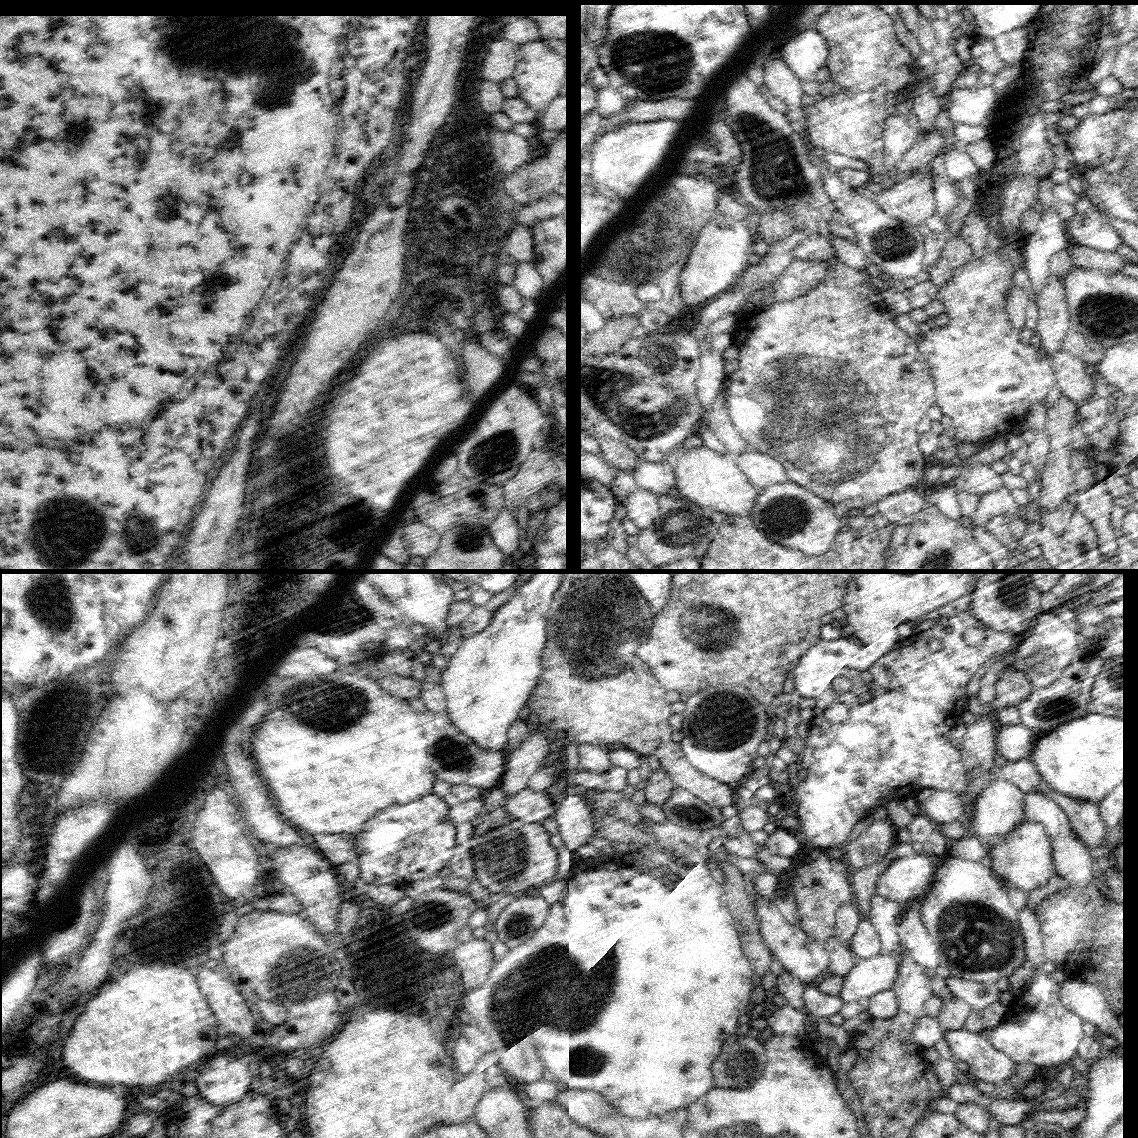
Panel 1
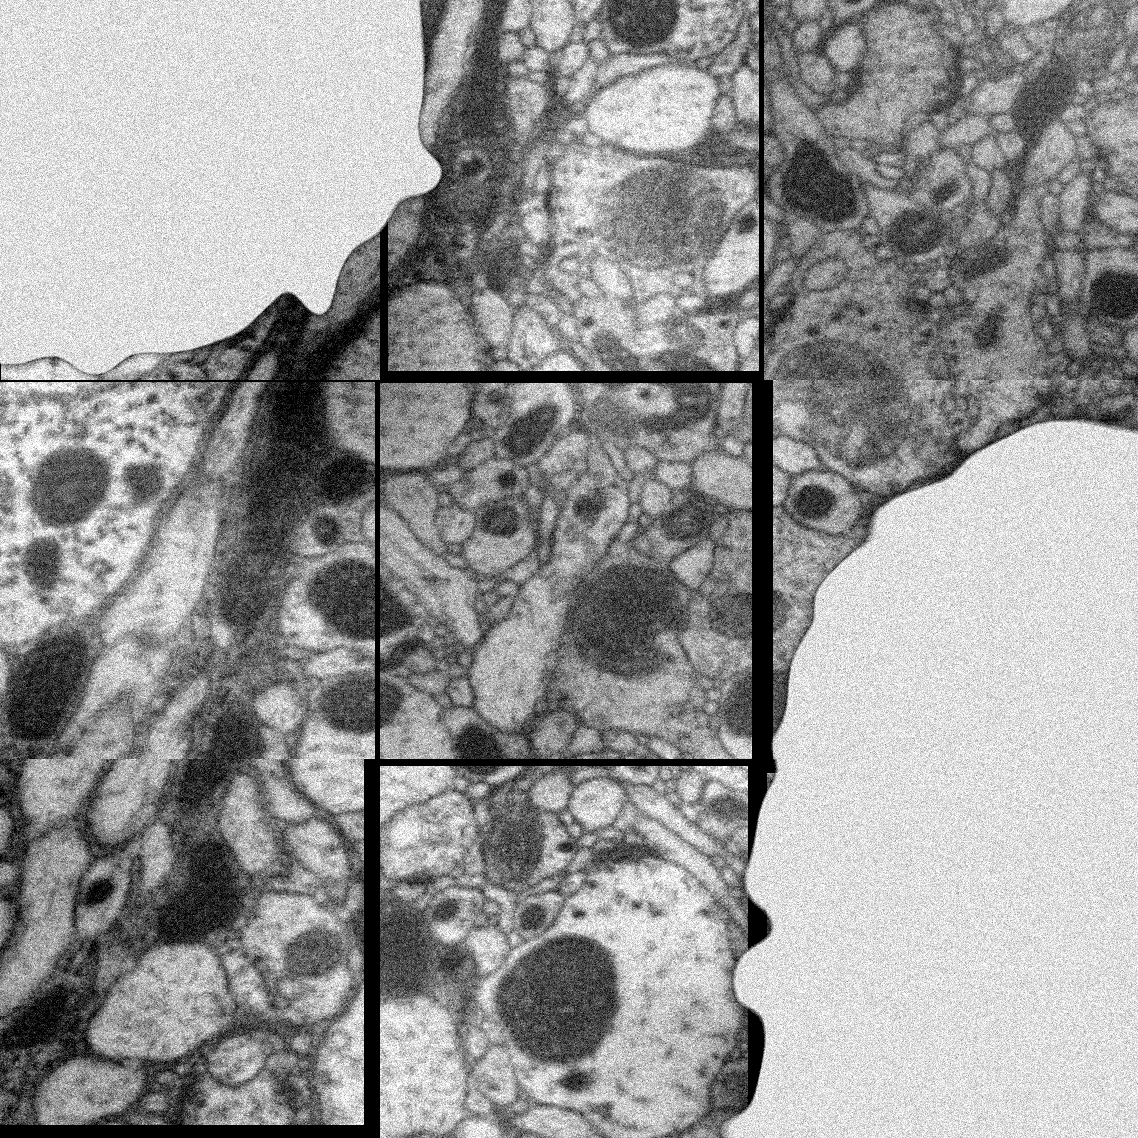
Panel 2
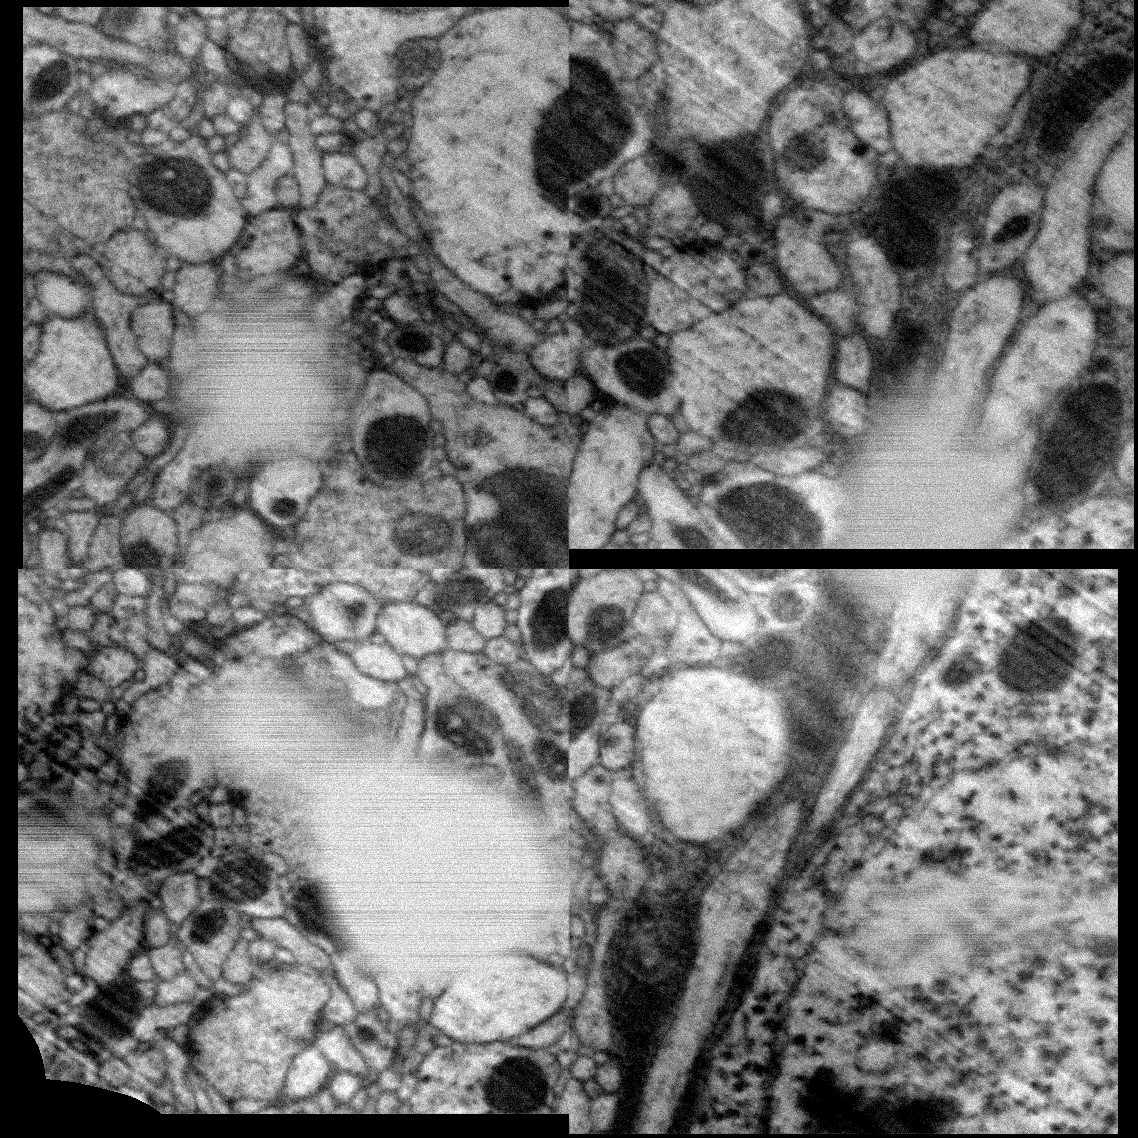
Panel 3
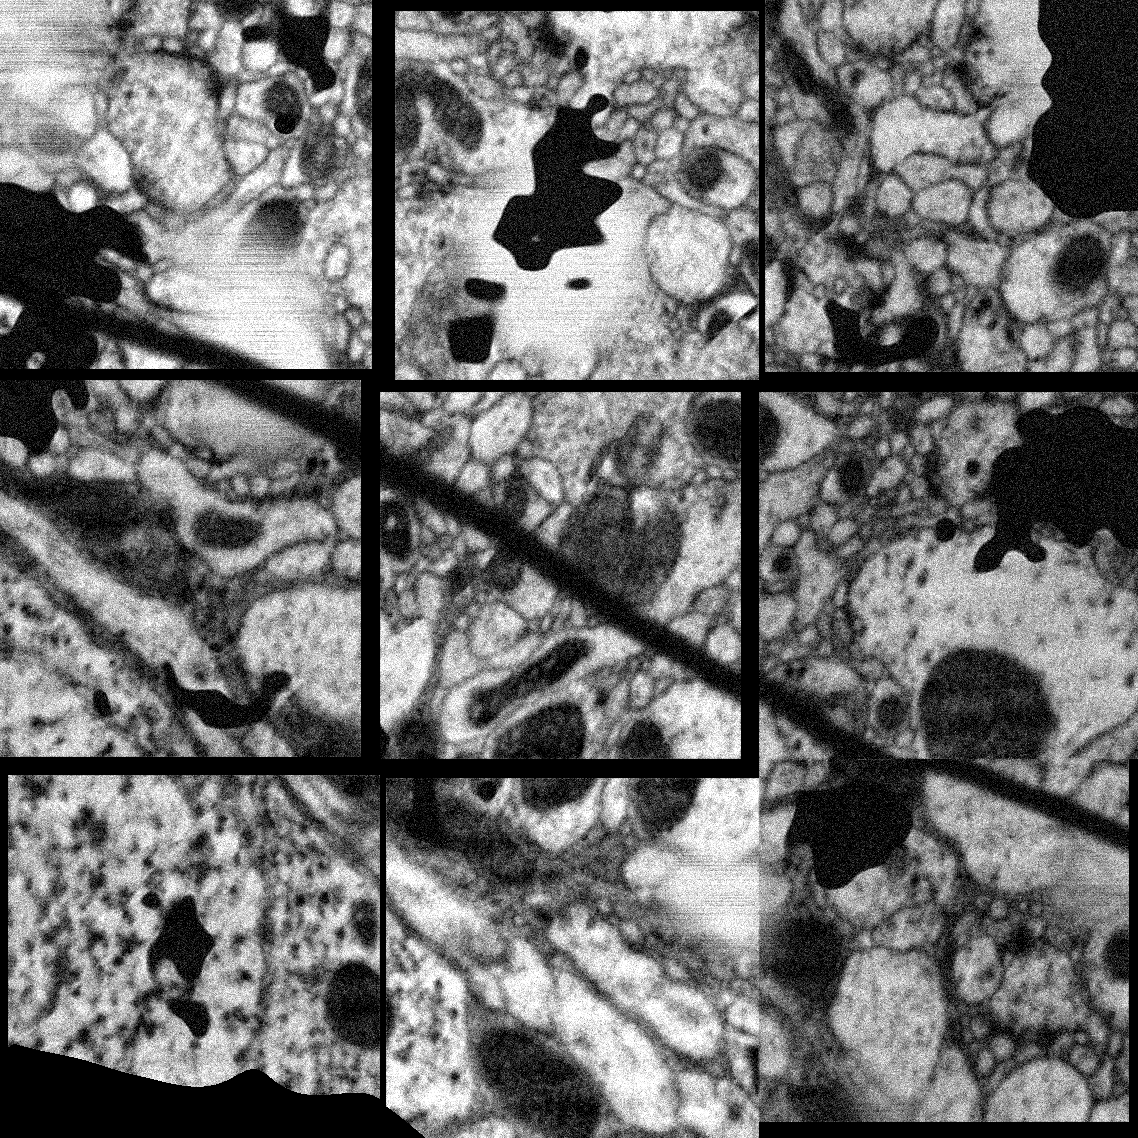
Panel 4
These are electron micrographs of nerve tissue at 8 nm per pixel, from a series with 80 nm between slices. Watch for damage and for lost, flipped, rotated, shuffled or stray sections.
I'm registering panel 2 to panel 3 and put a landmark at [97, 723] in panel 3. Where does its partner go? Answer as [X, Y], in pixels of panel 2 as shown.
[1071, 387]

